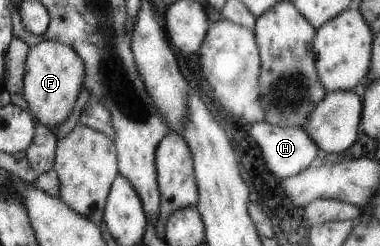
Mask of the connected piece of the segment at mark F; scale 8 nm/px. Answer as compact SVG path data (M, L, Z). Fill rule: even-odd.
M47 40L29 47L23 66L22 96L39 124L58 126L69 116L83 85L83 70L83 62L65 44Z

